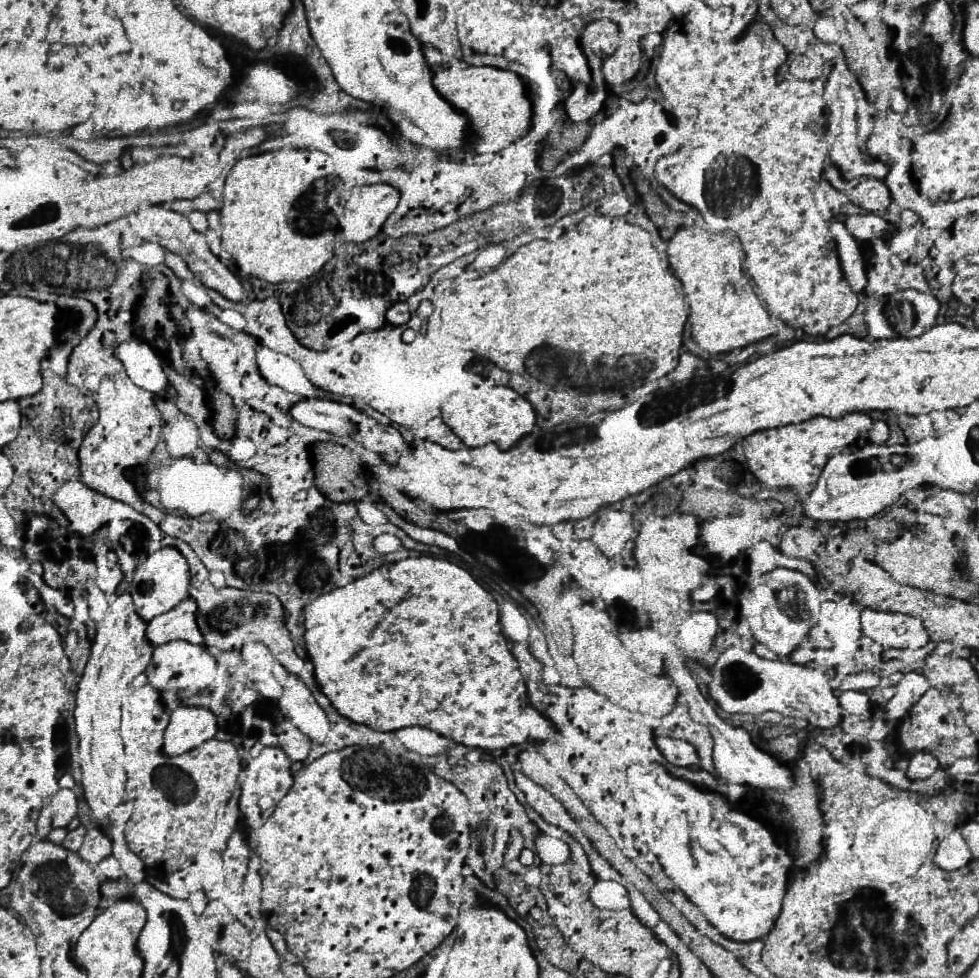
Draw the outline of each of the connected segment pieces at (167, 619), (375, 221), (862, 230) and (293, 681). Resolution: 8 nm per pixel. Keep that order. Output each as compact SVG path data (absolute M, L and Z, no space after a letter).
M189 597L183 599L177 607L147 623L147 641L155 647L171 641L187 641L193 645L203 645L203 637L197 631L193 613L195 601Z
M365 185L349 193L341 229L353 243L363 243L381 231L381 225L397 205L397 191L391 185Z
M857 213L857 215L851 215L845 219L845 225L849 229L849 233L863 241L863 239L875 239L875 237L881 237L881 235L887 235L887 233L893 233L893 225L889 225L885 219L881 219L879 215L875 213Z
M287 675L283 681L283 699L281 713L291 719L291 723L309 737L311 743L321 745L331 731L327 713L315 703L311 691L293 675Z

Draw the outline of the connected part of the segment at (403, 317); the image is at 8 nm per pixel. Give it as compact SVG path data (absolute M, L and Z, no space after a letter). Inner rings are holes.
M397 301L393 303L387 313L385 313L387 321L391 325L405 325L409 319L411 319L411 309L409 309L409 303L407 301Z

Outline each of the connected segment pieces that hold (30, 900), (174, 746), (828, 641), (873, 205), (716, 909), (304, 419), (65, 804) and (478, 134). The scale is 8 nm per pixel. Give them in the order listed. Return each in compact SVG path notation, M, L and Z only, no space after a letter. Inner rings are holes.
M37 839L23 853L23 867L11 889L11 907L29 927L39 959L45 959L51 951L65 945L69 931L77 923L97 915L99 901L101 901L99 893L101 893L99 875L77 853L57 843L51 843L47 839ZM67 875L69 875L69 881L67 881Z
M177 707L177 709L171 711L169 725L167 725L165 733L163 733L163 753L167 757L187 753L187 751L199 747L201 743L209 741L215 733L217 733L215 715L209 709L203 709L203 707Z
M819 623L809 629L809 635L807 635L807 637L809 637L809 641L811 641L815 647L819 647L819 649L833 649L833 647L835 647L831 633L827 633Z
M863 179L849 191L849 199L861 209L879 211L887 207L891 195L881 179Z
M645 763L629 767L629 789L635 799L635 809L645 815L645 845L657 855L659 865L671 883L699 907L705 921L721 935L737 943L749 943L765 935L771 927L771 903L777 893L785 889L787 871L794 869L793 858L771 841L769 829L747 813L731 811L727 801L713 793L703 793L683 779L671 777L661 765Z
M299 397L291 403L287 415L305 427L349 435L357 429L355 415L359 415L359 411L351 405L323 397Z
M59 789L51 797L51 811L53 811L53 827L67 827L69 821L77 815L77 795L71 789Z
M453 63L453 67L437 71L431 79L433 89L465 119L465 141L461 151L493 153L517 139L531 123L532 107L525 94L524 82L511 71L497 67L477 67Z

